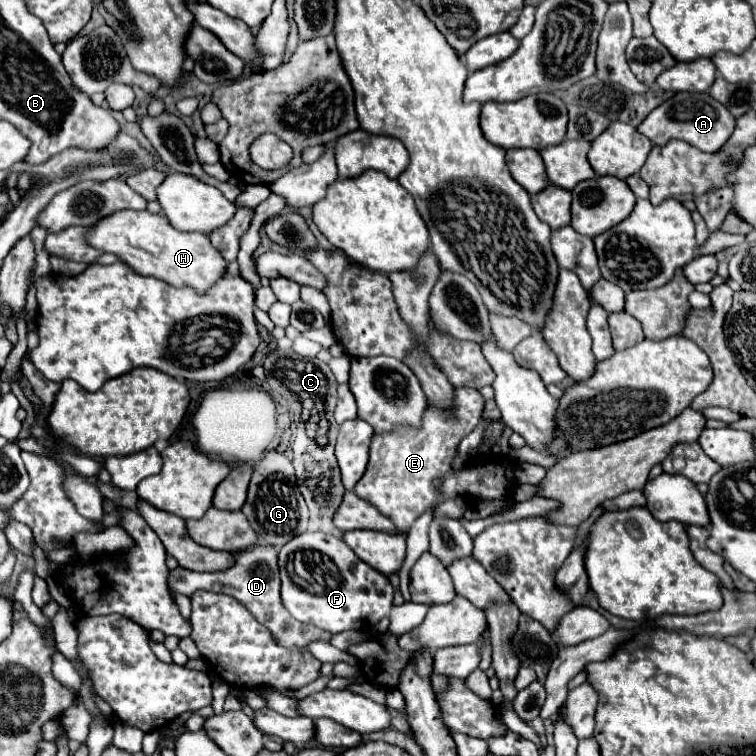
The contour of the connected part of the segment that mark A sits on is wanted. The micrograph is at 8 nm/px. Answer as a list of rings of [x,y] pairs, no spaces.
[[[675,93],[671,99],[659,105],[659,109],[653,109],[647,119],[639,125],[639,131],[653,143],[653,145],[667,145],[671,139],[685,141],[693,147],[697,147],[703,153],[715,153],[719,151],[725,141],[731,137],[735,129],[735,117],[719,105],[709,93]]]

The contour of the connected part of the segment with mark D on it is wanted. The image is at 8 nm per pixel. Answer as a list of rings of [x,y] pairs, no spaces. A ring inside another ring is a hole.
[[[255,545],[253,549],[247,549],[239,555],[235,555],[235,565],[221,573],[195,573],[183,567],[177,567],[169,573],[169,589],[175,593],[191,595],[197,589],[207,589],[215,593],[225,593],[235,597],[239,603],[243,603],[257,621],[261,621],[273,637],[287,647],[307,647],[313,641],[329,641],[331,633],[325,633],[323,629],[315,629],[315,625],[303,625],[291,617],[283,609],[283,601],[279,597],[279,567],[277,567],[277,551],[269,545]]]

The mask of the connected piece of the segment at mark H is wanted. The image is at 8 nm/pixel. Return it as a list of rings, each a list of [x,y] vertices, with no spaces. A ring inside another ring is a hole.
[[[127,209],[113,213],[93,227],[89,241],[95,249],[117,255],[141,275],[159,277],[175,287],[187,285],[197,293],[207,293],[207,289],[211,289],[211,285],[215,285],[227,273],[227,261],[211,245],[211,239],[205,233],[175,231],[167,217],[153,215],[149,211]]]

